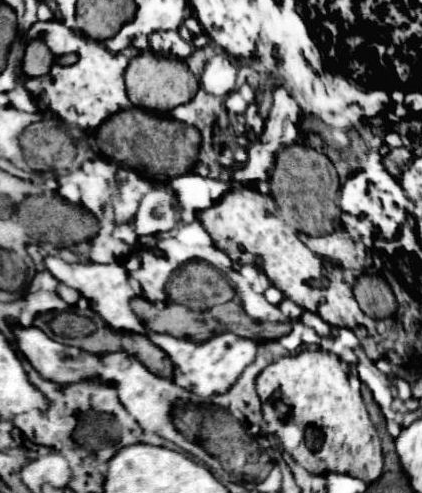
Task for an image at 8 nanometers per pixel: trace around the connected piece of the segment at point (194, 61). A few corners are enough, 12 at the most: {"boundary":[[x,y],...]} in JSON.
{"boundary":[[206,47],[186,59],[194,77],[200,79],[206,65]]}

